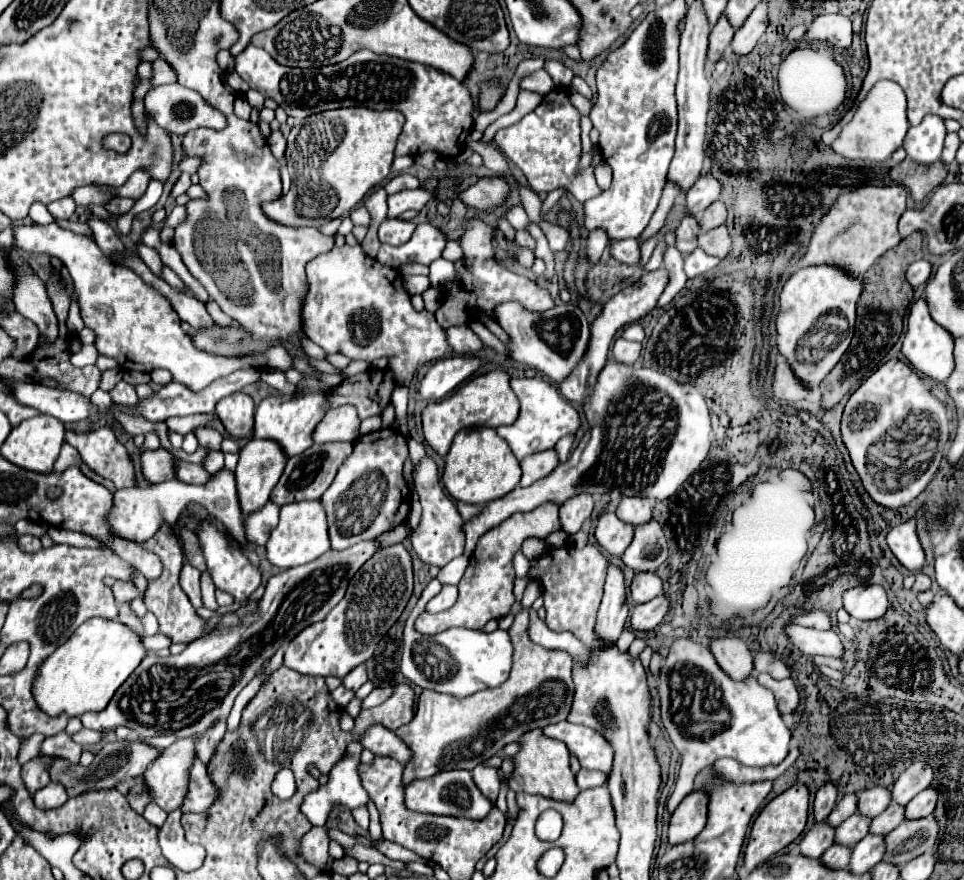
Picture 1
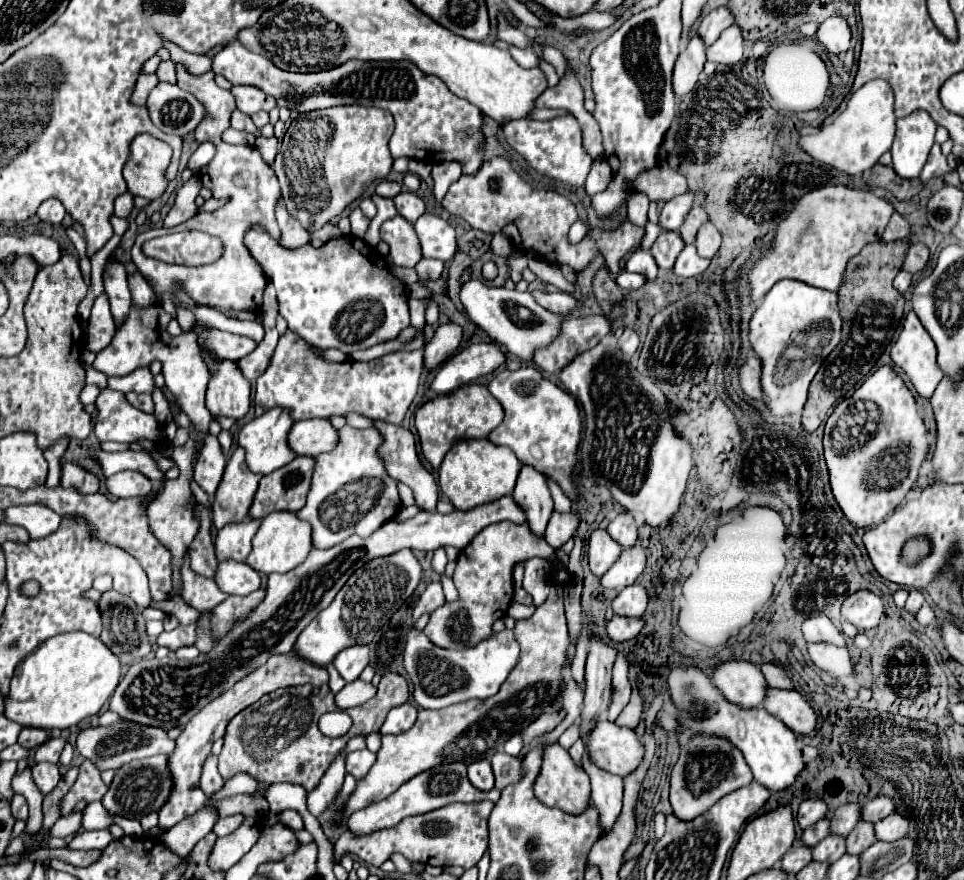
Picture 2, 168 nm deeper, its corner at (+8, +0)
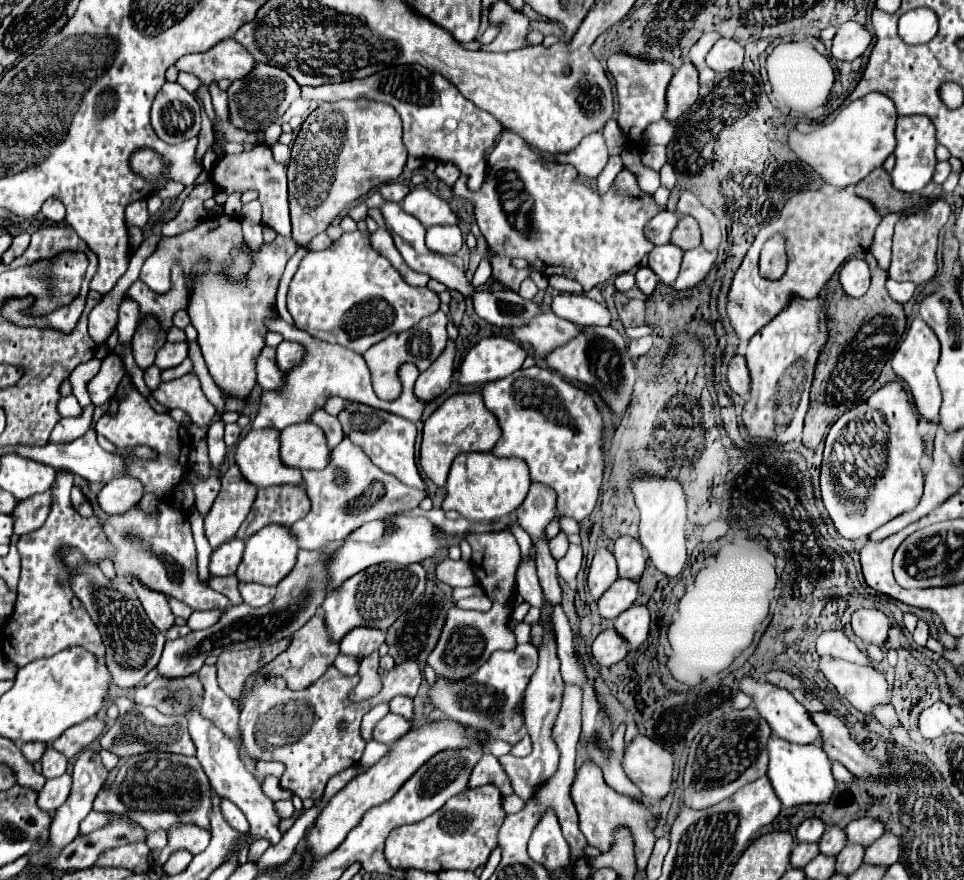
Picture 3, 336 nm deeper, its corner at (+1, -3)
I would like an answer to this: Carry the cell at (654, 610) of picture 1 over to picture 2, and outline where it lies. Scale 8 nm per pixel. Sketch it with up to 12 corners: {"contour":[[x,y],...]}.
{"contour":[[612,617],[606,635],[624,643],[642,629],[642,619]]}

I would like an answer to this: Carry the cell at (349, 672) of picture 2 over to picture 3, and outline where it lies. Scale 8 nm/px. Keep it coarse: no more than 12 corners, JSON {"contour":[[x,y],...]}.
{"contour":[[355,628],[339,644],[361,662],[379,650],[385,632]]}

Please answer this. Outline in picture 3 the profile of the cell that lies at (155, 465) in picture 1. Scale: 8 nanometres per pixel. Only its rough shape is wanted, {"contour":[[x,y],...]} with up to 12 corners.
{"contour":[[125,476],[105,484],[97,500],[121,514],[143,496],[141,482]]}

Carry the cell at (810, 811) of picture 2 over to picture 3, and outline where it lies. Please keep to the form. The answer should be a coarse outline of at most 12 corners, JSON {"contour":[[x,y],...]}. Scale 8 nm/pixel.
{"contour":[[805,818],[795,836],[799,842],[819,842],[825,830],[821,818]]}

